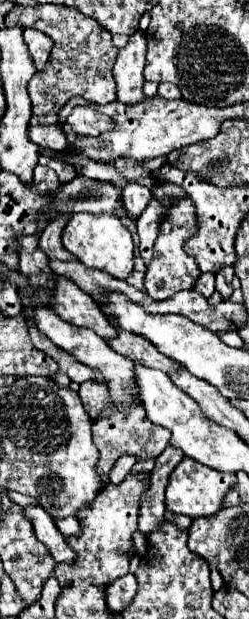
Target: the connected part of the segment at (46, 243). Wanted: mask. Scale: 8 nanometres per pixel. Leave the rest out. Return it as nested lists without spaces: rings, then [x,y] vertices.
[[[58,214],[50,226],[44,228],[44,232],[40,234],[40,248],[46,252],[48,258],[54,258],[54,260],[66,260],[66,258],[74,258],[72,254],[66,252],[66,248],[62,246],[60,242],[60,236],[62,236],[62,230],[66,226],[66,222],[70,220],[70,214]]]

